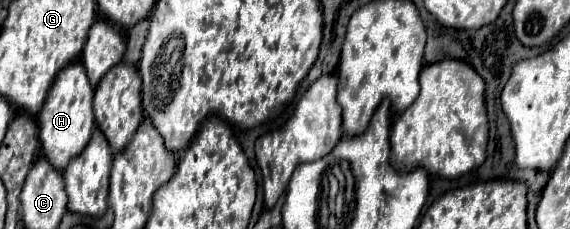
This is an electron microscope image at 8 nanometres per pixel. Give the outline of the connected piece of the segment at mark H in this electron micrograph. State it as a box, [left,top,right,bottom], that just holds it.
[37,62,95,170]

